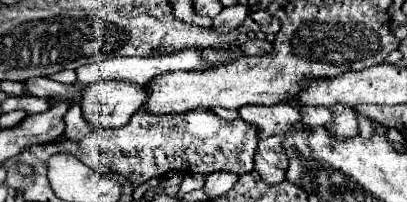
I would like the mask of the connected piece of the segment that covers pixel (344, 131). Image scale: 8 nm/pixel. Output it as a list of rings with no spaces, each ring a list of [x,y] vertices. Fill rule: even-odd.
[[[332,107],[334,119],[326,125],[330,131],[334,131],[338,137],[352,137],[358,133],[358,121],[354,115],[354,109],[350,107]]]

